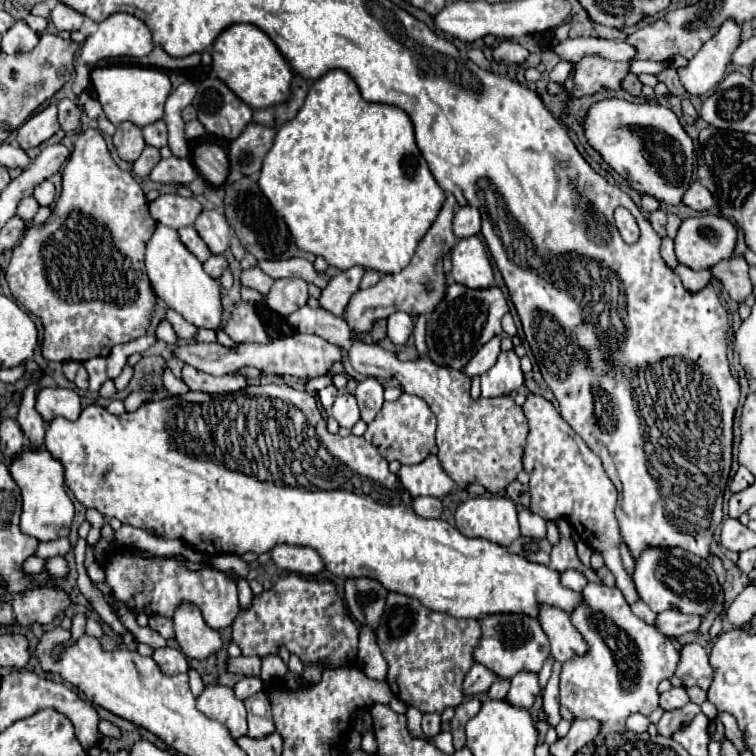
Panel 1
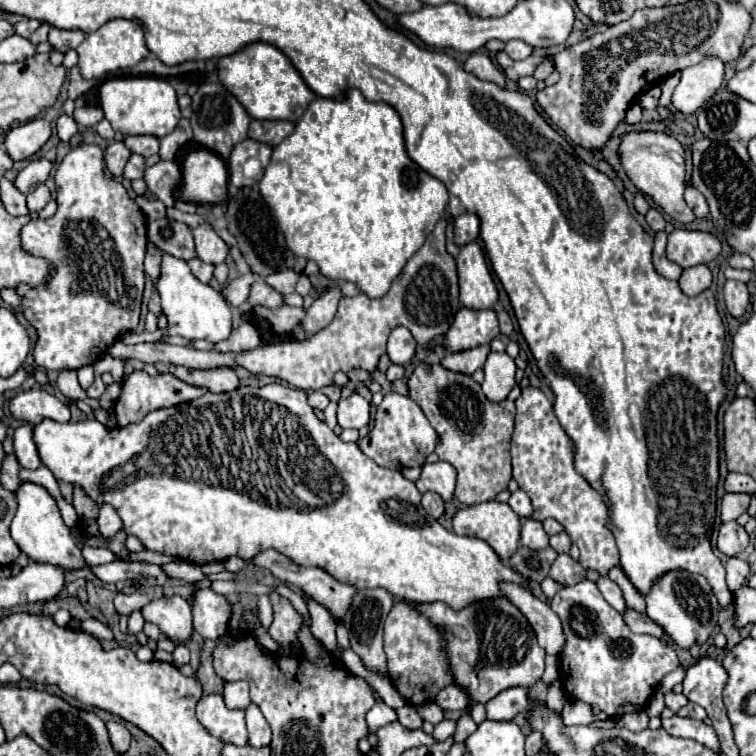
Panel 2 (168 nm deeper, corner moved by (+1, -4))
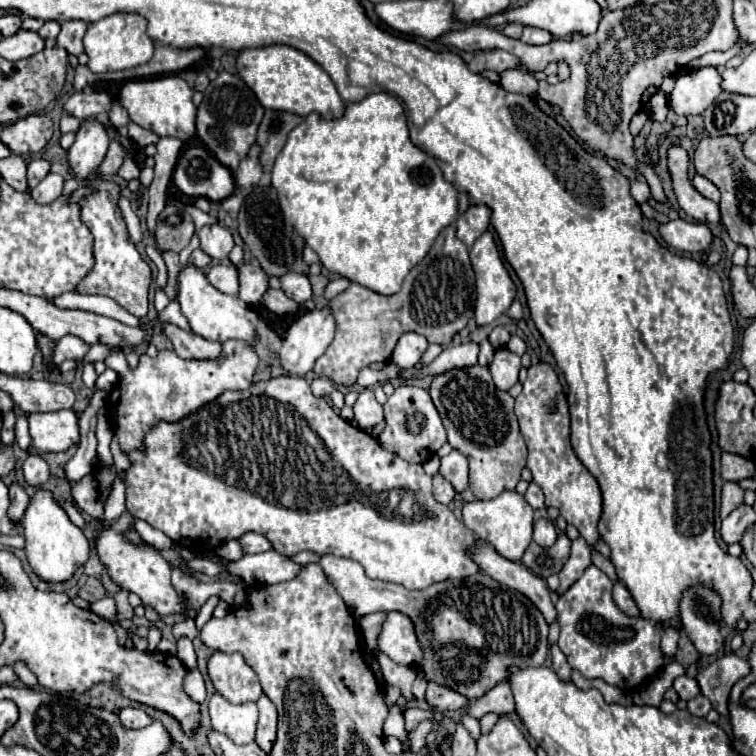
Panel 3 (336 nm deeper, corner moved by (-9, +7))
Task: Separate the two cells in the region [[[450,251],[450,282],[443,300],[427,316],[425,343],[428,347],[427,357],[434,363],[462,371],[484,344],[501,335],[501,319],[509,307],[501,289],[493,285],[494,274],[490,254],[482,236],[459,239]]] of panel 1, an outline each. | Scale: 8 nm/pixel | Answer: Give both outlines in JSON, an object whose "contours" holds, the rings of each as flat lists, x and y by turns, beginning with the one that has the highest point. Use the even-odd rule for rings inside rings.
{"contours":[[[470,236,459,239,451,248,452,270,450,281,461,283,469,289,489,288,493,286,490,254,482,236]],[[450,281,443,300,427,316,427,357,438,366,462,371,484,344,503,332,501,319,509,310,504,296,501,289,494,285,489,288,469,289,461,283]]]}

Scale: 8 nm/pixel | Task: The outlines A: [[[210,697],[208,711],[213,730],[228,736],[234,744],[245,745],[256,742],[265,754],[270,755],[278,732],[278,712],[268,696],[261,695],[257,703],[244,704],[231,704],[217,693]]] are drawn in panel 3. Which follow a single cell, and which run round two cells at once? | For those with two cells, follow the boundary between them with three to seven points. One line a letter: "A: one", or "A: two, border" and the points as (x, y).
A: two, border (256, 703), (257, 722), (254, 741)

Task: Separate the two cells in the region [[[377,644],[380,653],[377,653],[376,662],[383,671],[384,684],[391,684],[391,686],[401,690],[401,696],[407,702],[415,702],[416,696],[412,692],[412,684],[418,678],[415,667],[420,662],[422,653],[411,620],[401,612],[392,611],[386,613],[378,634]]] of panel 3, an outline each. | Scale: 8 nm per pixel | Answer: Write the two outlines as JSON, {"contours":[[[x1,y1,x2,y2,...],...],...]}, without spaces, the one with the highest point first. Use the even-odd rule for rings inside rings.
{"contours":[[[401,612,386,613,377,644,380,653,387,655,397,664,415,668,422,657,412,622]],[[377,653,376,662,378,662,378,666,383,671,384,684,391,684,391,686,401,690,401,696,407,702,415,702,416,696,412,692,412,684,418,678,416,669,408,667,408,665,397,664,383,653]]]}

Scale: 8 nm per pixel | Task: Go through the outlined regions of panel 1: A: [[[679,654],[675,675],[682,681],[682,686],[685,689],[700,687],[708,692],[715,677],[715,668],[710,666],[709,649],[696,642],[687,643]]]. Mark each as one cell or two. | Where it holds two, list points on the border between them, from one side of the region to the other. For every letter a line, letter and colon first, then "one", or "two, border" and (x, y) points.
A: one

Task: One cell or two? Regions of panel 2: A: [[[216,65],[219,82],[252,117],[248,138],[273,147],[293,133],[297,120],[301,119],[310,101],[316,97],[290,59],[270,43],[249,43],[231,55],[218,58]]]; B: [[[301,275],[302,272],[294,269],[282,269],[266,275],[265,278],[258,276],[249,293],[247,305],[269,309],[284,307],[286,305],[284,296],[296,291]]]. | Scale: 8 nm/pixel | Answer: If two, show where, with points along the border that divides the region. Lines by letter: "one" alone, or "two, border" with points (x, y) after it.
A: two, border (251, 118), (288, 119), (294, 124)
B: two, border (264, 278), (265, 281), (284, 295)

